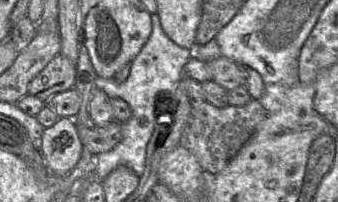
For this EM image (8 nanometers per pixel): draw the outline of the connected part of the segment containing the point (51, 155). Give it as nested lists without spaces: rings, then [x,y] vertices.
[[[61,117],[53,126],[45,128],[39,152],[50,173],[57,176],[70,173],[82,153],[82,143],[74,119]]]

